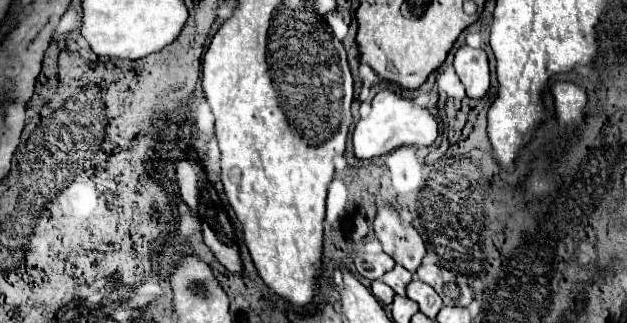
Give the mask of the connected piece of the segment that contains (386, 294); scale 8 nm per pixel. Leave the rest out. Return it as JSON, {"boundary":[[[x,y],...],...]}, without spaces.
{"boundary":[[[374,281],[372,283],[372,293],[374,293],[374,297],[382,303],[382,305],[390,305],[392,301],[394,301],[394,291],[390,289],[390,287],[386,287],[382,281]]]}

